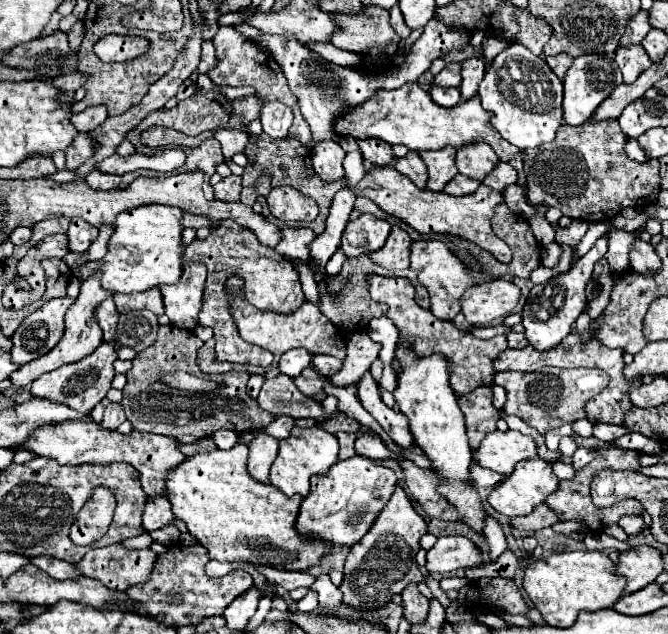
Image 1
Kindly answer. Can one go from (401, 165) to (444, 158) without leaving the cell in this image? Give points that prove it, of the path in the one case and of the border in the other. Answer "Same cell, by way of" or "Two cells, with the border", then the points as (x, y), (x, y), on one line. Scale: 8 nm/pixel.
Two cells, with the border (419, 153), (419, 155), (422, 157), (422, 160), (424, 160), (424, 164), (426, 164), (427, 166), (427, 189)

